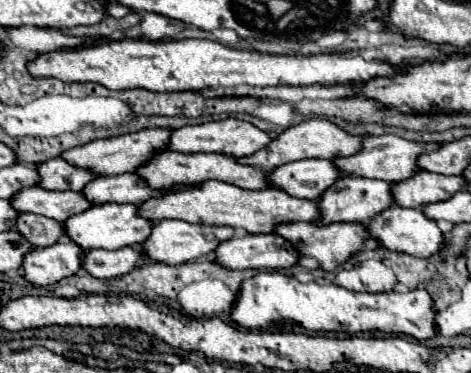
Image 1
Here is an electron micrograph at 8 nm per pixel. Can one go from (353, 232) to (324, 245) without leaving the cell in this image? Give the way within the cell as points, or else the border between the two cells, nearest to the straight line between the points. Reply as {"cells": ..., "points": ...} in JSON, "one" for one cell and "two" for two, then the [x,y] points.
{"cells":"one","points":[[338,240]]}

